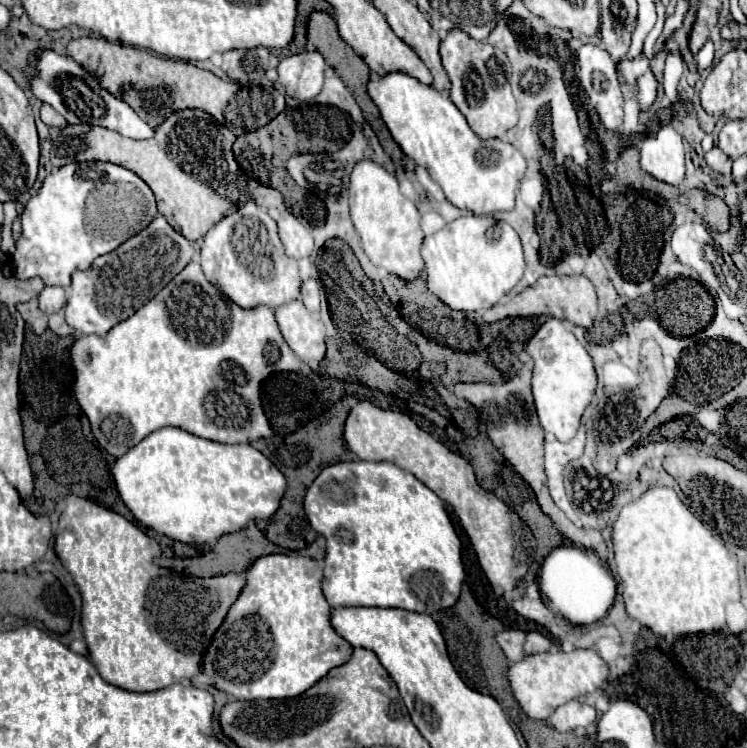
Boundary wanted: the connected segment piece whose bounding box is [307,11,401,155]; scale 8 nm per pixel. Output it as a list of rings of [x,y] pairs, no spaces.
[[[313,11],[313,13],[311,13],[309,25],[307,25],[307,51],[319,51],[319,53],[325,57],[327,65],[333,67],[335,73],[339,73],[339,77],[343,79],[343,83],[353,91],[355,101],[357,101],[359,107],[363,109],[363,117],[365,117],[367,123],[373,127],[373,131],[375,131],[375,135],[377,135],[381,147],[385,149],[385,153],[393,155],[395,151],[401,151],[399,145],[393,141],[389,129],[387,129],[385,123],[381,121],[381,115],[379,115],[377,105],[371,101],[371,97],[369,97],[367,91],[365,91],[365,83],[369,81],[369,75],[371,75],[369,67],[367,67],[365,61],[341,39],[341,35],[337,33],[337,25],[335,25],[335,21],[333,21],[333,17],[331,17],[329,13],[325,13],[325,11]]]

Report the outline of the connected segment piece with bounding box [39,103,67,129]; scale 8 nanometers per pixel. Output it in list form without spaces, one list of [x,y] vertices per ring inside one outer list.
[[[43,103],[41,105],[41,121],[45,123],[45,125],[49,125],[49,127],[59,127],[59,129],[63,129],[65,125],[67,125],[67,121],[65,121],[65,117],[63,115],[59,115],[51,105],[47,105],[47,103]]]

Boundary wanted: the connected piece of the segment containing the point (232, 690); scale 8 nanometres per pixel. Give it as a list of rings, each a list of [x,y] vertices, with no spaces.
[[[283,553],[261,555],[247,567],[245,579],[247,585],[243,593],[239,593],[235,605],[227,611],[223,625],[215,631],[215,637],[201,657],[201,671],[213,679],[219,691],[241,701],[295,697],[325,677],[329,669],[349,659],[353,647],[339,637],[329,623],[331,605],[321,593],[323,573],[319,573],[311,557]]]

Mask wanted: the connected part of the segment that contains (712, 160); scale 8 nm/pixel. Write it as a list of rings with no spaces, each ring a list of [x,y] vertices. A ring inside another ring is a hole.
[[[717,145],[711,149],[711,151],[707,151],[705,153],[705,159],[707,159],[707,163],[709,163],[709,167],[713,169],[713,171],[717,171],[717,173],[729,173],[731,171],[731,157],[727,157]]]

